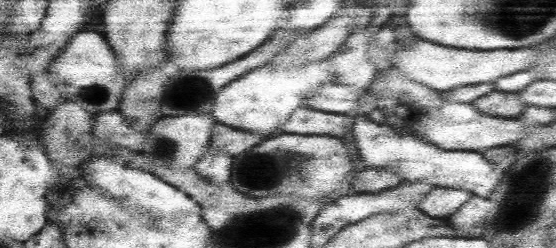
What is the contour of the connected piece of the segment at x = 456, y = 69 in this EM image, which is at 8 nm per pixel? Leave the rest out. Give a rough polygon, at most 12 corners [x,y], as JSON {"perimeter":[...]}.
{"perimeter":[[536,46],[394,50],[394,66],[434,90],[534,67]]}

